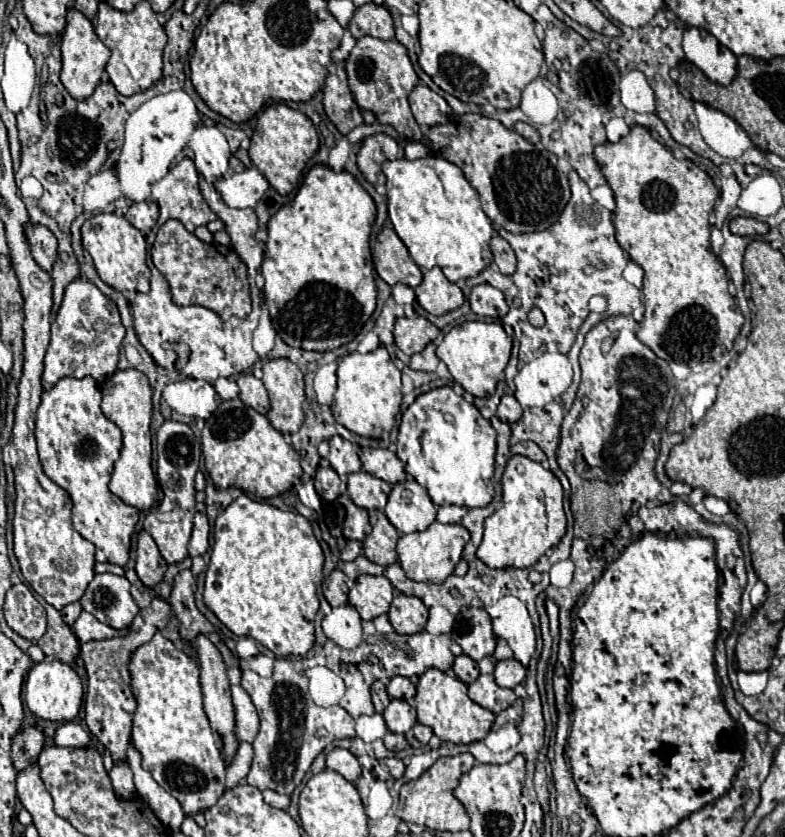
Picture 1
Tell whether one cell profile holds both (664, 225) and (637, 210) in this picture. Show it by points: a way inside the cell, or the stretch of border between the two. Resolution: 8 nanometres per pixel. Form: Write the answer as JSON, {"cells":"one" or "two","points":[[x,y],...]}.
{"cells":"one","points":[[649,222]]}

